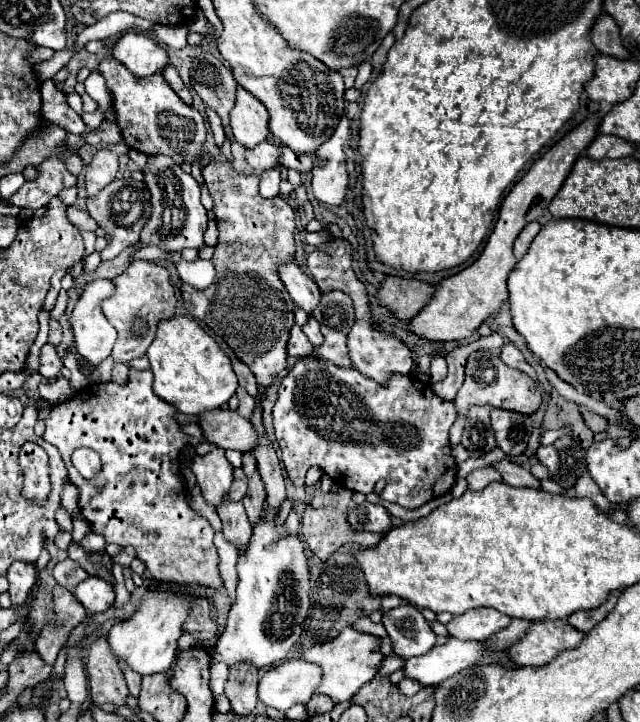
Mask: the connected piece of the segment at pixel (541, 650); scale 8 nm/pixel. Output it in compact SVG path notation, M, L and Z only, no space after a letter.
M565 619L535 621L527 637L509 647L509 657L519 667L543 667L559 653L583 643L585 633L571 627Z

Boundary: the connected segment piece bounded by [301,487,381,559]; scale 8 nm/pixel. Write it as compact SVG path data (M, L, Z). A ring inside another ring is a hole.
M339 487L339 491L335 491L335 493L319 493L319 495L315 495L311 499L311 503L307 505L307 509L303 511L301 533L303 533L303 539L309 545L309 549L319 559L325 559L333 551L337 551L339 545L349 543L349 541L353 541L353 543L357 543L362 547L374 547L377 545L377 541L381 539L379 533L362 531L361 534L356 533L353 529L349 529L349 523L347 523L347 507L349 507L351 497L353 497L353 493L347 487Z

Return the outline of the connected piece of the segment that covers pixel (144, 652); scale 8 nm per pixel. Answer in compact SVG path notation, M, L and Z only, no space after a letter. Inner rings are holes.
M165 587L151 589L143 597L143 603L135 615L111 627L107 635L111 653L117 659L123 659L139 675L155 675L155 673L167 671L167 667L175 657L177 639L181 637L181 625L187 617L189 607L191 603L185 597L177 597L171 589L165 589Z

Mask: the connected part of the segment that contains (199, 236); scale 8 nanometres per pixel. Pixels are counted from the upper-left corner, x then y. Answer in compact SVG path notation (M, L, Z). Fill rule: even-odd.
M163 155L149 157L147 167L143 169L145 183L151 191L151 219L147 227L141 231L141 247L157 245L161 251L183 251L183 249L199 249L203 245L203 233L207 229L207 209L201 205L199 183L185 173L183 167L175 165L173 159Z

